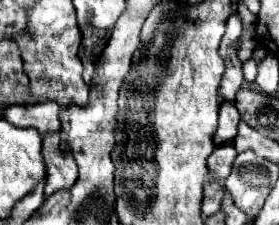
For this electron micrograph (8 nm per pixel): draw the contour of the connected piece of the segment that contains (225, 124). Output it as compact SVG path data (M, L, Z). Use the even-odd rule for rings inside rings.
M222 100L220 102L220 120L218 128L214 134L216 144L228 144L236 136L236 128L240 122L240 112L236 110L236 104L232 100Z

